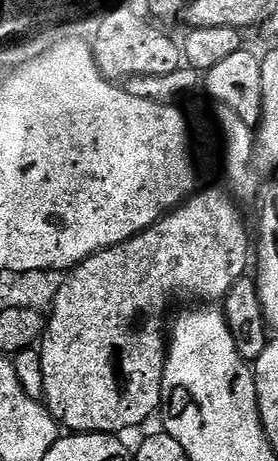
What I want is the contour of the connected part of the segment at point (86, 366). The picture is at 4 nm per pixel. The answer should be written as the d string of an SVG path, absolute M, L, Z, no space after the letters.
M200 188L198 191L191 194L190 197L187 198L183 204L179 205L177 208L172 209L171 212L167 213L164 217L161 218L160 221L157 223L153 223L149 226L148 229L145 231L141 231L135 237L131 237L127 241L123 241L120 245L115 245L111 249L102 249L99 253L94 253L92 257L87 257L85 260L76 265L74 269L70 270L66 274L67 277L64 279L62 278L61 284L58 286L56 291L56 299L52 303L49 316L46 318L45 321L45 332L41 338L41 371L45 375L45 383L43 384L43 395L42 400L45 402L45 406L55 417L55 420L59 423L60 426L64 430L70 431L71 433L113 433L116 435L122 434L122 429L131 429L134 425L139 425L142 421L147 421L150 419L151 416L156 416L157 410L163 404L163 372L165 371L165 363L167 362L167 346L169 344L168 338L165 336L165 325L163 329L163 316L167 313L167 304L170 303L174 297L184 297L187 300L187 303L219 303L224 300L227 292L229 292L230 288L233 287L234 283L237 282L240 278L242 278L247 272L247 256L252 256L253 253L253 239L247 235L247 225L243 222L243 217L239 214L239 209L237 206L234 205L233 202L230 201L229 198L226 197L225 194L222 193L219 189L203 189Z

